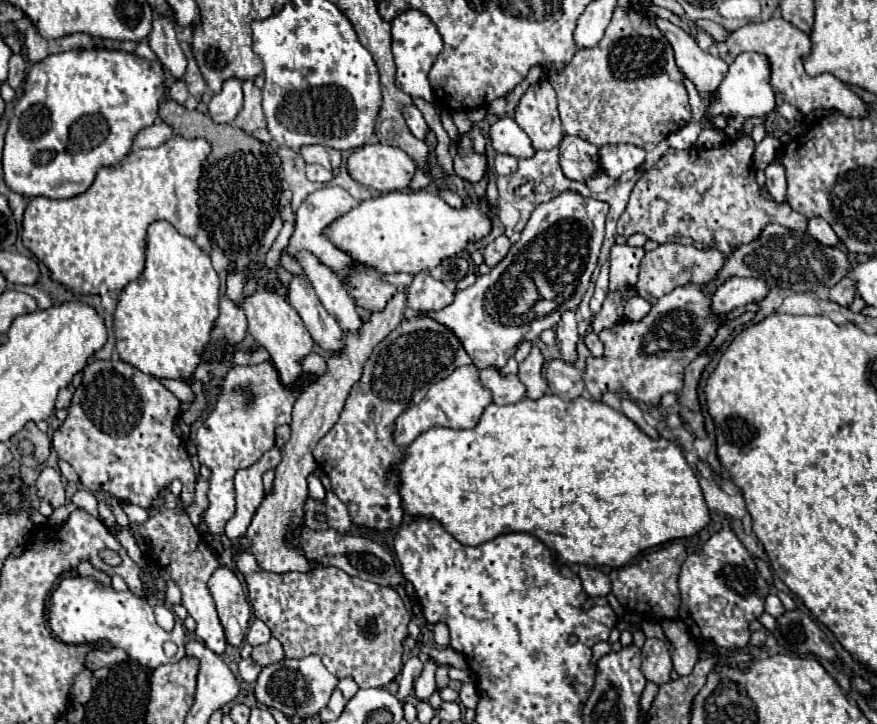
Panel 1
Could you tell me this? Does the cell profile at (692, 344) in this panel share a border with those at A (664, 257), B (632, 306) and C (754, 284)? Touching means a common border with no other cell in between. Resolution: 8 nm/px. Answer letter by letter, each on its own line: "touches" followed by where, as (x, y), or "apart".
A: touches (680, 286)
B: touches (641, 319)
C: touches (711, 304)

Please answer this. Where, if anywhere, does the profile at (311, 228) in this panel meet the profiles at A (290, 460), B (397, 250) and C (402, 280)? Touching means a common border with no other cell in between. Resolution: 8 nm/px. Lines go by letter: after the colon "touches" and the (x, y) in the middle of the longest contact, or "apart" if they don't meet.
A: touches (385, 303)
B: touches (345, 250)
C: touches (390, 282)

